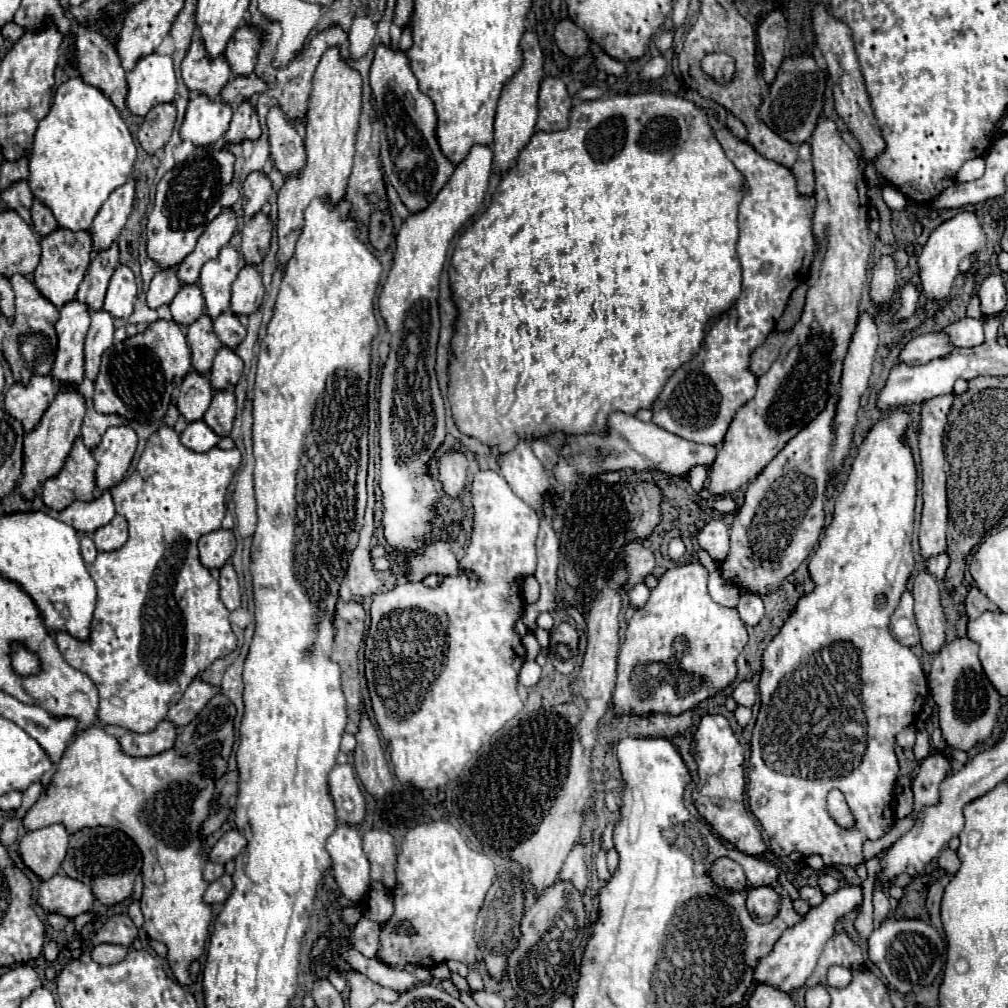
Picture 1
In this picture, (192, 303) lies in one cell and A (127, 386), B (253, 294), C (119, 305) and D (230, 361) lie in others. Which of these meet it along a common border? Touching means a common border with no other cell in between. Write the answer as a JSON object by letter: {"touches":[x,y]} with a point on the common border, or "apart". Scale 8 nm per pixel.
{"A":{"touches":[178,323]},"B":"apart","C":"apart","D":"apart"}

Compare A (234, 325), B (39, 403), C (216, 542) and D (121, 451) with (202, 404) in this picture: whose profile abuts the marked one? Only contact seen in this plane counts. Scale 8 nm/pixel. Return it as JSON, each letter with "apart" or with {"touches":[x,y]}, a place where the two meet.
{"A":"apart","B":"apart","C":"apart","D":"apart"}

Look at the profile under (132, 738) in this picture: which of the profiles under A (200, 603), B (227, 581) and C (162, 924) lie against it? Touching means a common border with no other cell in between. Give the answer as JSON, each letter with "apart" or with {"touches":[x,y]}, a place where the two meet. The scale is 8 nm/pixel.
{"A":{"touches":[147,731]},"B":"apart","C":{"touches":[141,755]}}

